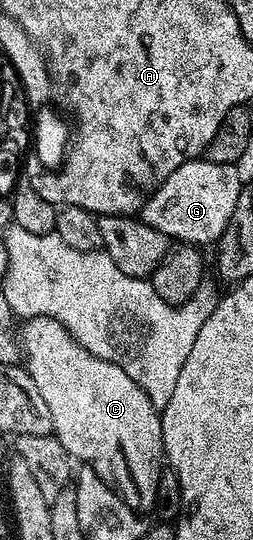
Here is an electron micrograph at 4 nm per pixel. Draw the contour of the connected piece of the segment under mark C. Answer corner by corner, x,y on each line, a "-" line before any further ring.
45,318
25,319
23,320
22,326
18,331
18,342
22,348
22,359
26,364
26,369
30,373
30,377
34,381
34,385
38,385
38,393
42,393
42,401
46,401
46,409
50,409
52,434
55,435
57,441
68,450
68,453
72,456
73,460
93,467
93,469
95,469
97,473
115,489
117,495
124,500
124,504
128,506
131,511
137,513
145,513
144,511
151,512
156,506
156,494
158,493
160,472
165,470
166,467
164,442
162,441
162,425
160,424
160,411
152,404
150,397
140,388
138,383
136,381
130,381
130,377
126,377
126,373
122,368
118,365
114,365
110,361
106,361
102,357
94,357
94,353
90,353
86,350
58,321

